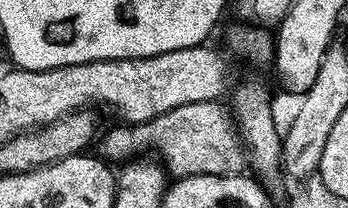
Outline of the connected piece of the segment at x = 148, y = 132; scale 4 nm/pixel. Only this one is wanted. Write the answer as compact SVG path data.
M216 100L190 102L146 123L116 124L102 140L101 155L111 163L120 164L147 153L144 151L148 149L154 150L162 155L160 160L165 171L174 178L202 174L235 176L243 173L246 168L245 147L229 109L224 109L220 104Z

